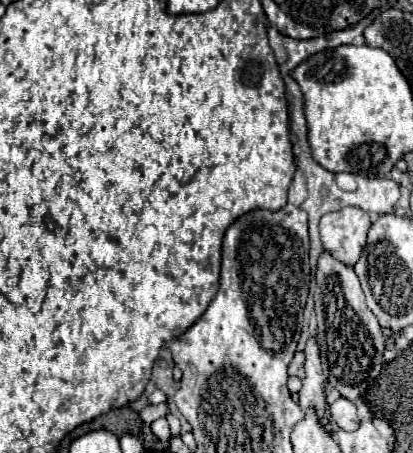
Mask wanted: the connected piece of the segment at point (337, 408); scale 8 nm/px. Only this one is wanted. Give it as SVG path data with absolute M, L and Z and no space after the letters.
M339 398L337 402L333 402L329 406L329 414L333 418L333 422L341 428L341 430L357 430L359 428L359 418L357 418L357 408L351 400L347 398Z

